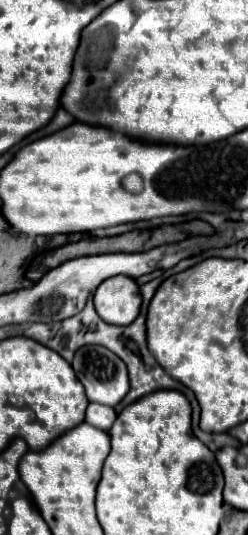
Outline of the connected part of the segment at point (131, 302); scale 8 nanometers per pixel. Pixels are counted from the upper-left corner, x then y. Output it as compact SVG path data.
M114 275L102 281L94 293L96 313L112 325L128 325L138 317L140 289L132 277Z

